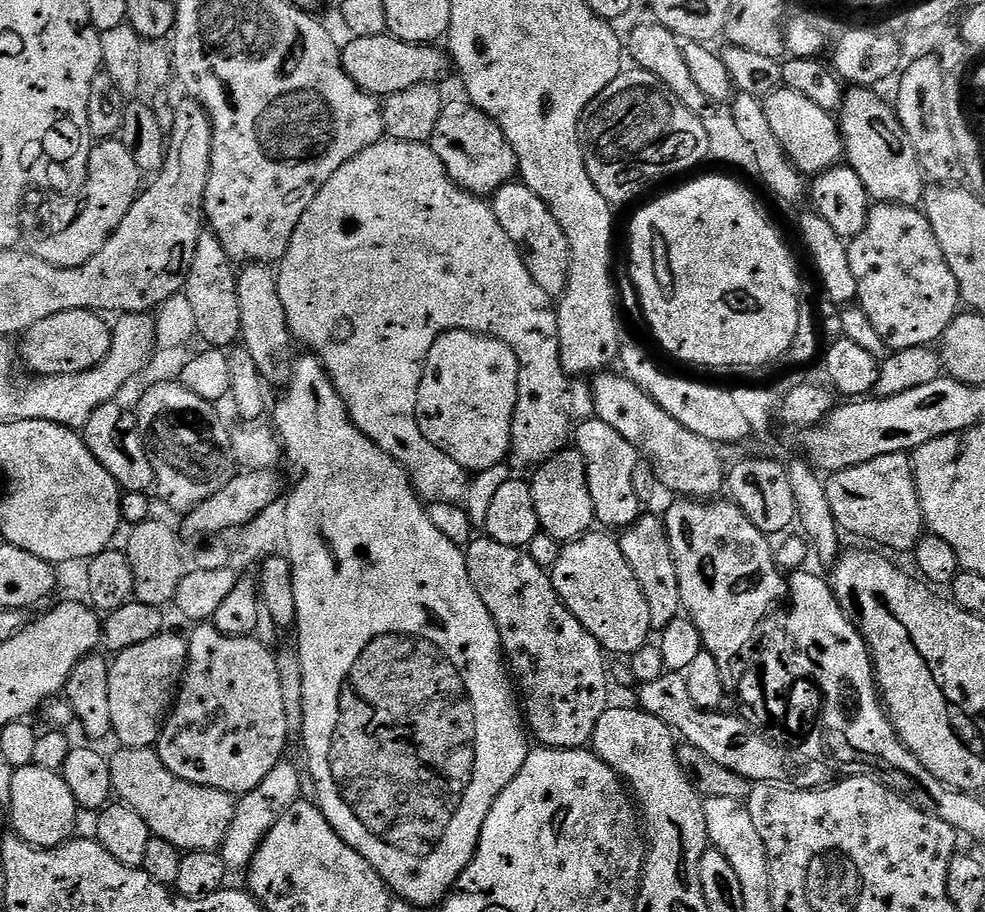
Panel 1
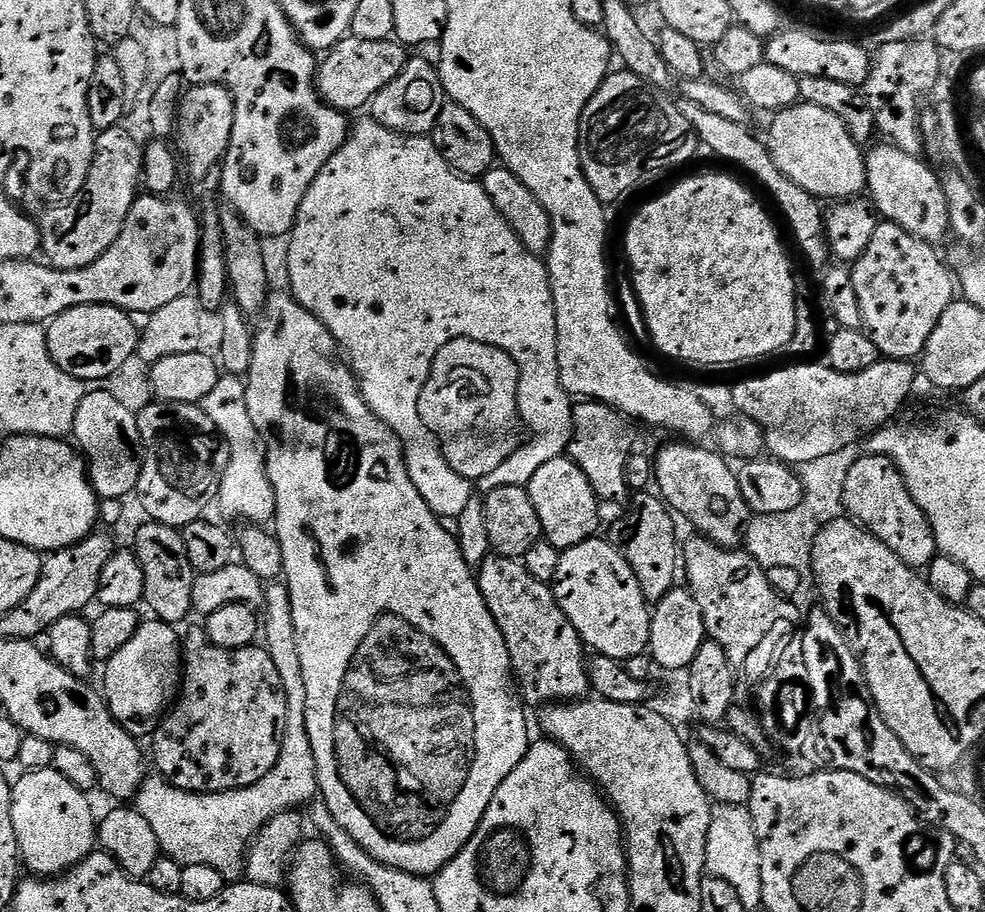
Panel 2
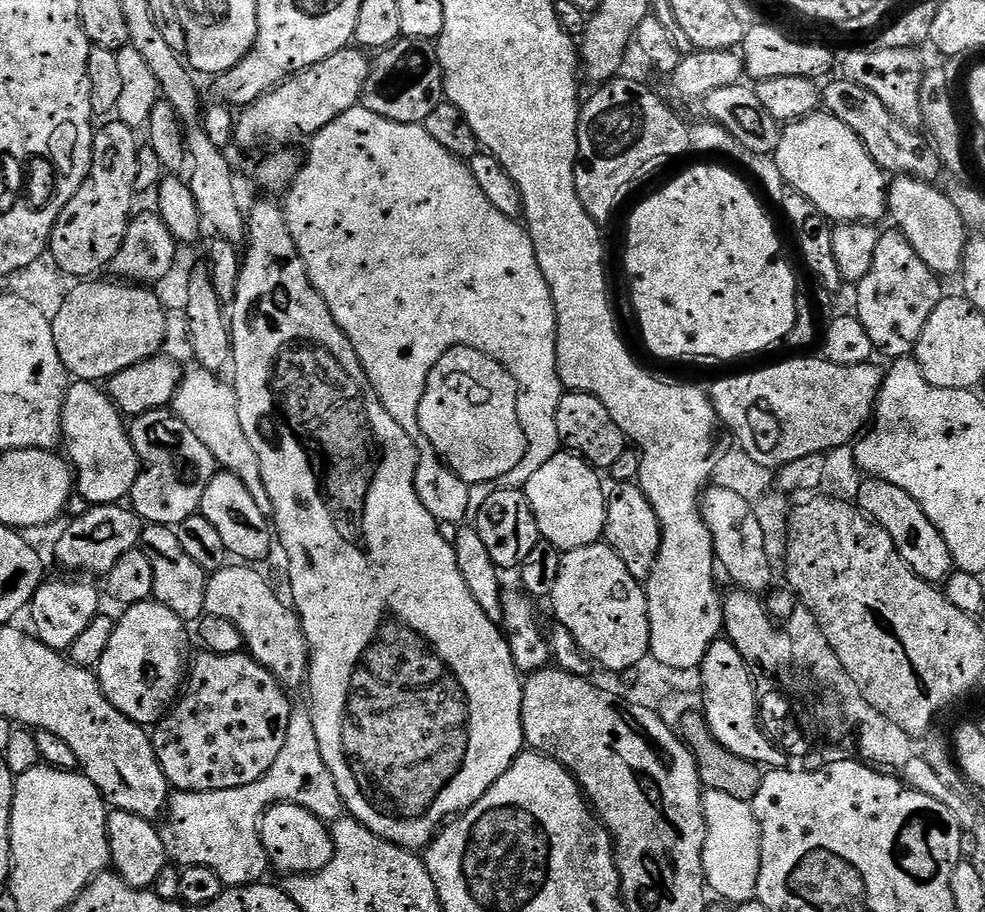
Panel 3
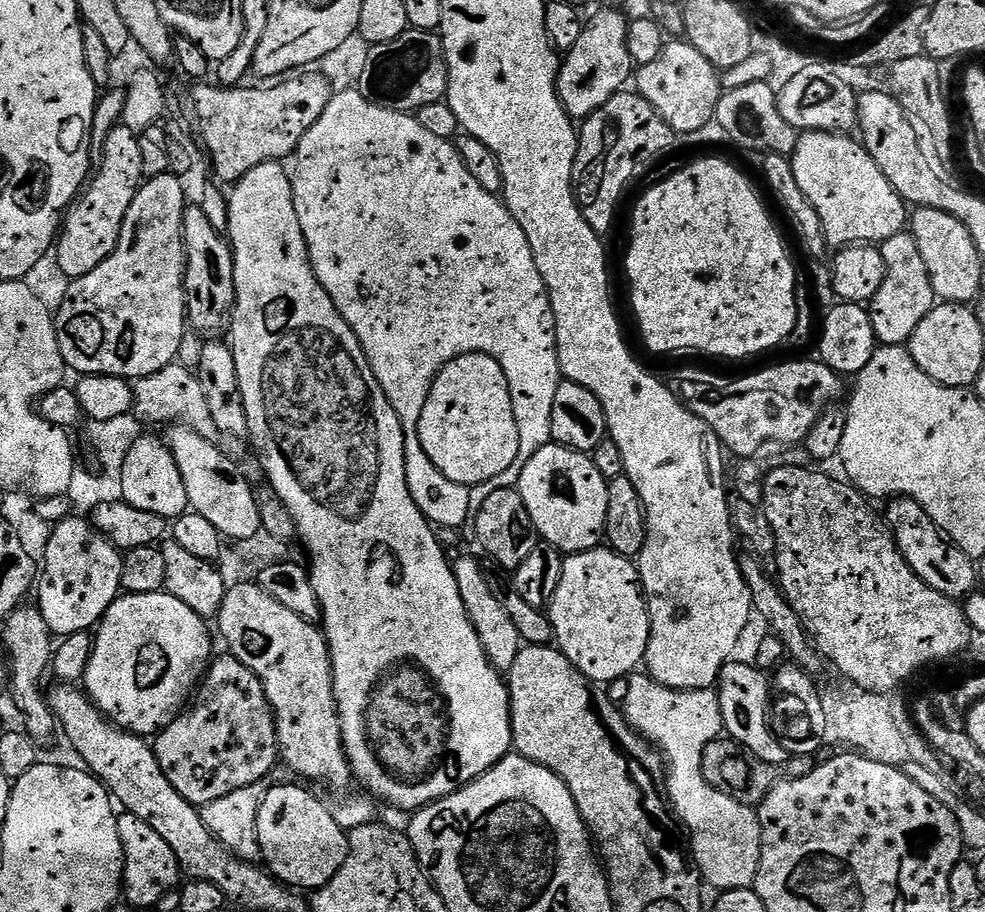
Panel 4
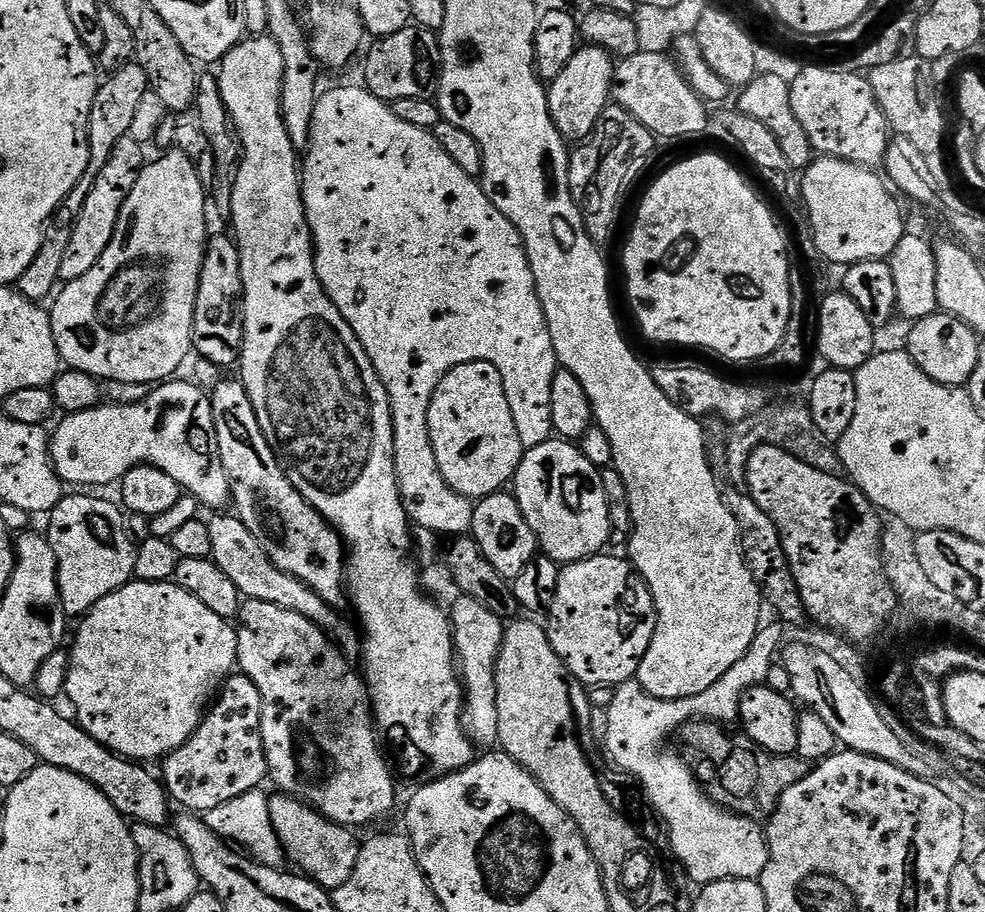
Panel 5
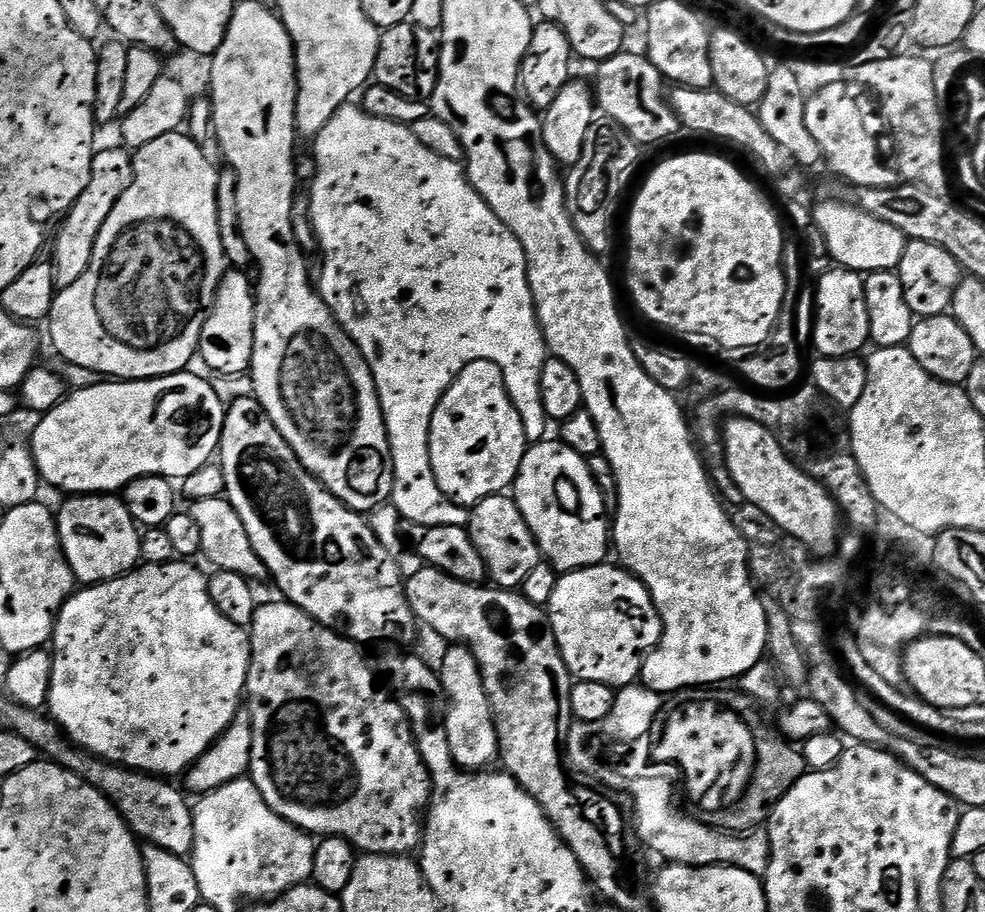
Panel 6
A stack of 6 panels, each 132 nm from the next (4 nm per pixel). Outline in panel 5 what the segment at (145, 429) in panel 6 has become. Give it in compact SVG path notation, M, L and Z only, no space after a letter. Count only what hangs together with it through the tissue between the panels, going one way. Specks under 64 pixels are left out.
M175 378L161 382L149 391L148 396L143 398L142 401L136 405L114 405L107 402L101 403L99 406L91 408L90 410L82 410L81 412L74 412L63 417L64 421L57 426L56 432L51 433L50 436L50 451L52 454L52 465L56 467L56 473L60 476L61 481L65 485L71 486L71 484L112 484L124 479L124 475L128 473L132 468L137 468L139 464L151 464L153 468L162 470L166 474L170 474L170 478L174 478L174 482L178 482L181 489L187 495L193 496L197 505L203 506L204 504L208 508L216 508L212 510L224 510L229 507L232 499L232 487L228 481L228 475L226 470L222 466L222 458L218 454L218 438L216 437L216 431L214 430L214 414L212 413L212 398L207 391L199 388L198 386L191 385L187 382L182 382Z

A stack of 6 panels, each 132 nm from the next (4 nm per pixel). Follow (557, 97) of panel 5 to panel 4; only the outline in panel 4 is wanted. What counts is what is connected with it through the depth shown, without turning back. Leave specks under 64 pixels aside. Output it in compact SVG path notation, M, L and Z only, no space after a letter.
M604 8L599 11L594 13L592 17L587 17L582 35L578 37L578 43L563 57L560 74L556 78L556 93L560 95L564 109L576 122L587 120L590 114L594 114L594 110L606 106L606 102L610 102L610 98L625 91L627 84L624 83L627 80L629 83L634 76L634 65L628 49L629 19L623 11L614 8Z

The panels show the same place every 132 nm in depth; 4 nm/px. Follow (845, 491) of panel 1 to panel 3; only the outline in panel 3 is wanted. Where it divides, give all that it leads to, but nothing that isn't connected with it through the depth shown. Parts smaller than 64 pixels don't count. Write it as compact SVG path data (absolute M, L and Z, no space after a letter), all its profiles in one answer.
M868 478L858 490L855 503L868 519L882 526L886 534L890 534L894 546L900 551L900 556L912 567L912 573L918 578L922 578L927 584L940 586L952 575L954 565L950 546L946 546L946 538L938 534L934 522L926 518L922 506L918 506L918 502L914 502L914 498L906 494L906 490L885 480Z

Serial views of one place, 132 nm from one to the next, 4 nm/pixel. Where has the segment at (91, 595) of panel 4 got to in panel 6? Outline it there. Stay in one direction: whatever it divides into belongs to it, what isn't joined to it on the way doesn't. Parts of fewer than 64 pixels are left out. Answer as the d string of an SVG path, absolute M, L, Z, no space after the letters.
M76 494L65 500L58 508L60 545L77 585L110 582L138 567L142 532L119 495Z

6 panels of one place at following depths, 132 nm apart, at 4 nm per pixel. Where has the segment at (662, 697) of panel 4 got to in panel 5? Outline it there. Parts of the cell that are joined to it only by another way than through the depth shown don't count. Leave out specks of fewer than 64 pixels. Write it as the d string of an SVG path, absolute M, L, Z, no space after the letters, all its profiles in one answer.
M773 622L774 624L765 623L756 632L754 642L750 642L750 650L746 650L746 654L742 658L738 658L738 662L734 662L734 666L730 666L730 670L726 670L726 674L722 674L722 678L718 678L718 682L714 682L714 686L710 686L710 690L702 690L702 694L694 694L690 698L678 698L677 700L663 700L662 698L654 698L650 694L646 694L644 687L640 685L640 681L633 678L627 680L624 684L619 685L616 688L614 694L614 702L610 702L610 706L606 710L606 716L608 716L608 729L604 732L604 744L602 740L602 748L606 753L607 759L611 761L615 767L619 768L621 772L627 772L629 776L636 777L640 781L640 786L644 790L645 797L654 809L657 817L662 821L663 827L668 833L668 841L672 844L672 856L679 860L681 868L684 869L687 879L692 880L696 883L696 886L703 886L705 884L713 884L714 882L722 882L723 880L755 880L759 881L760 875L766 870L768 865L768 838L765 829L761 827L757 821L746 818L745 816L738 816L734 812L728 811L726 808L720 807L719 804L715 804L712 801L712 797L707 795L698 783L695 772L692 771L691 767L687 763L684 764L675 756L672 752L660 752L660 747L664 744L664 739L671 734L672 728L680 728L687 720L692 720L695 716L704 716L705 721L708 722L728 722L724 720L735 721L740 715L740 700L748 693L751 688L759 688L765 683L764 680L772 672L772 663L777 663L778 653L781 651L782 645L785 643L785 625L780 622Z

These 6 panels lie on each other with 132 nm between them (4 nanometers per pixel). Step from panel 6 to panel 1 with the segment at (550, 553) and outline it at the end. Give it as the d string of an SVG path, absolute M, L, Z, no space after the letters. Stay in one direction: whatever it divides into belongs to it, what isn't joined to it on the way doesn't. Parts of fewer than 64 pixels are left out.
M565 447L564 451L556 453L545 464L539 465L534 475L536 477L531 477L530 483L534 510L538 510L541 529L561 542L571 542L585 535L593 527L596 515L582 454L575 447Z

